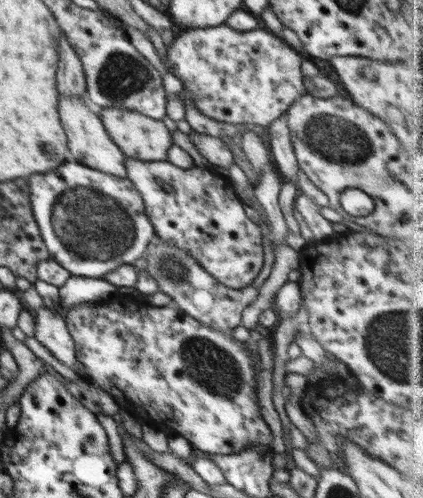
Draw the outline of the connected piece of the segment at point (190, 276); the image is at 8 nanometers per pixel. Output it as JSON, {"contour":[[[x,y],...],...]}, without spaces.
{"contour":[[[160,240],[157,245],[149,243],[143,258],[147,262],[147,273],[157,282],[158,291],[169,295],[173,306],[214,330],[231,332],[237,325],[242,325],[242,311],[259,297],[260,290],[251,284],[241,289],[227,287],[207,274],[188,251],[165,240]]]}

